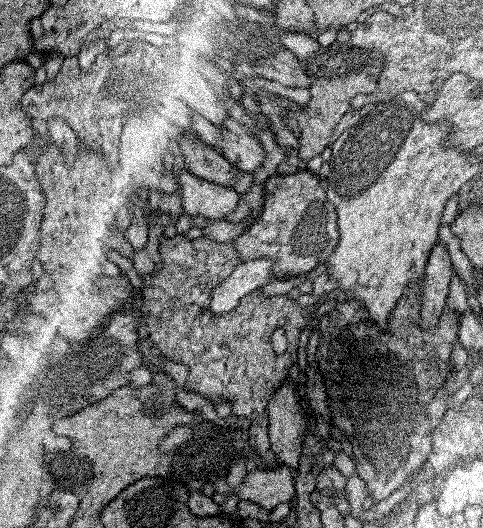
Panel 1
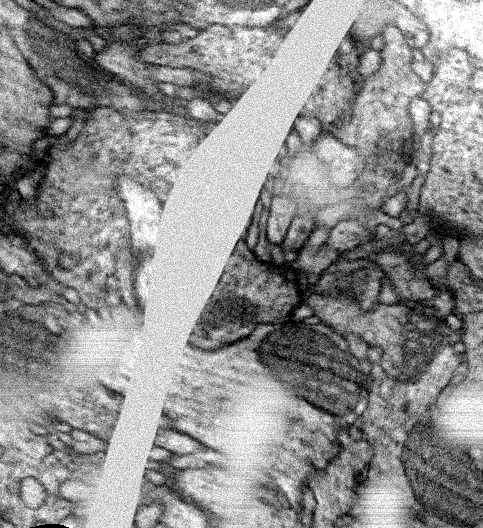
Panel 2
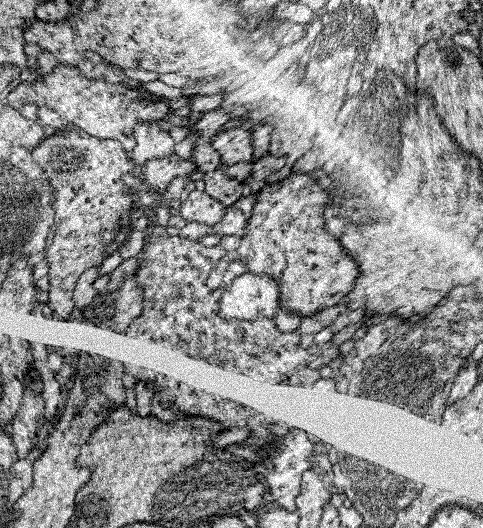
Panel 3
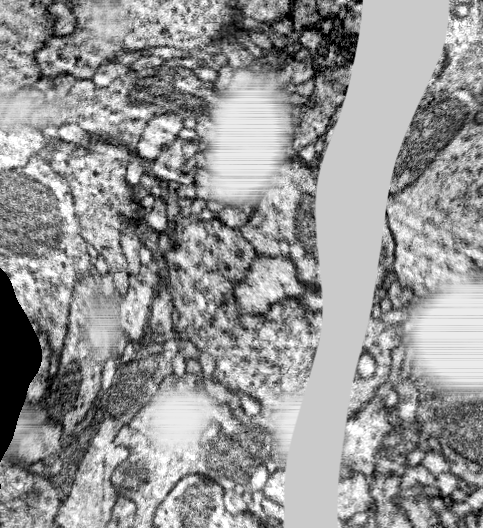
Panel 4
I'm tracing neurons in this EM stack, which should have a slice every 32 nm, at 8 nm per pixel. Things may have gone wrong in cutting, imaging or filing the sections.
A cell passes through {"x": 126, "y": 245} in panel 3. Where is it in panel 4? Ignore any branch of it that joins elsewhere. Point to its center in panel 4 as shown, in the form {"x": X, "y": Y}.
{"x": 158, "y": 220}

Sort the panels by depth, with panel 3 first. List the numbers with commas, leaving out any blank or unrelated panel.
3, 2, 4, 1

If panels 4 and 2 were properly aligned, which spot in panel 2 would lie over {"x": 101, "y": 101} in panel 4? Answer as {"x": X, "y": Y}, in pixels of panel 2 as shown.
{"x": 392, "y": 101}

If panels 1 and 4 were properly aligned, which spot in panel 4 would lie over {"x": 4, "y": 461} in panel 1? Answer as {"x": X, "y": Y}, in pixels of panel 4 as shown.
{"x": 73, "y": 490}

